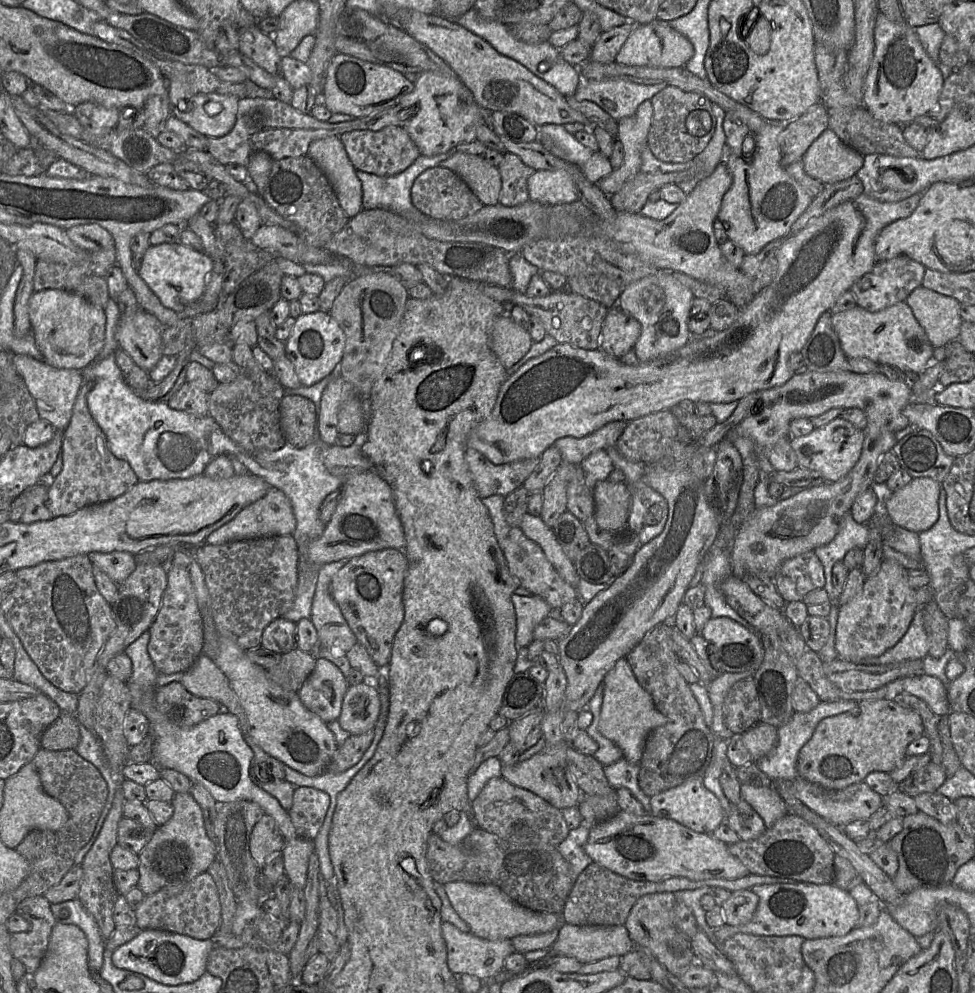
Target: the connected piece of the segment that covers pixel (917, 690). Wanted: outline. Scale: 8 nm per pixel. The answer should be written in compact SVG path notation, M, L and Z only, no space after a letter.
M927 674L905 677L871 691L852 691L850 700L891 699L899 693L908 693L923 700L940 717L947 717L949 706L945 684L937 677Z

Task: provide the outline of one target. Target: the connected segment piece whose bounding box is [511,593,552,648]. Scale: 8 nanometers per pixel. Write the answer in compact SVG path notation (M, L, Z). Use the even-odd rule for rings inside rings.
M513 593L511 600L516 613L516 646L527 647L533 641L536 626L548 616L552 608L544 599L534 595L520 596Z

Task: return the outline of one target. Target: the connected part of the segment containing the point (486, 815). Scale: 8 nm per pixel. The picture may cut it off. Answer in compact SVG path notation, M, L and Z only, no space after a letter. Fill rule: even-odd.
M502 776L488 780L478 796L470 801L470 810L472 819L478 827L514 844L557 847L566 839L570 831L560 809L552 806L533 792L509 783Z

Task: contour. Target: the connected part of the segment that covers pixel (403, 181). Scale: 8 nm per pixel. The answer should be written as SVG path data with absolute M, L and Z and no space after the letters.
M453 148L446 153L438 154L435 156L427 157L420 155L406 170L400 174L390 177L380 177L374 174L356 170L356 175L361 181L362 185L362 208L364 210L385 209L401 216L411 223L416 223L417 221L427 221L427 219L430 217L422 214L412 204L411 188L413 183L421 173L427 169L438 166L441 161L448 159L455 153L457 152Z

